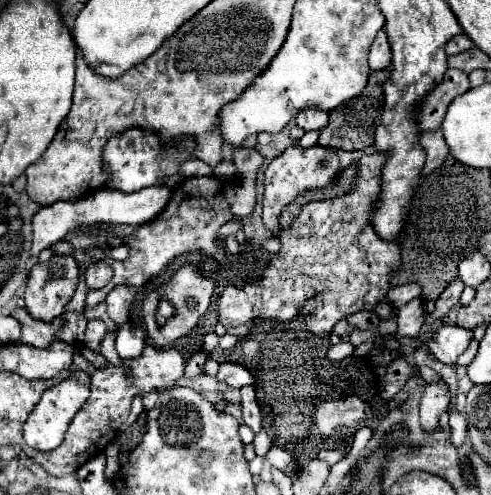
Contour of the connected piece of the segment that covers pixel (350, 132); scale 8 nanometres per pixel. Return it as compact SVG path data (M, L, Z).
M362 94L342 106L338 110L330 112L330 122L326 128L320 130L318 144L340 148L340 150L362 150L366 146L374 144L374 130L380 122L380 116L384 112L384 94Z

